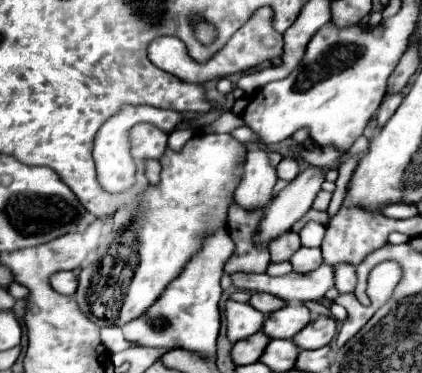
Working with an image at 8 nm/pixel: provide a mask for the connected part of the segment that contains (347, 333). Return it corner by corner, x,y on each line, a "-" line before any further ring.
340,294
334,302
338,302
340,306
344,306
348,310
348,318
344,320
340,334
338,334
338,346
344,346
376,312
374,308
366,308
362,306
354,294

